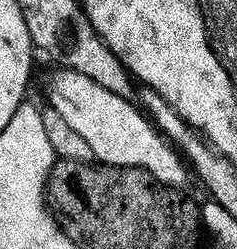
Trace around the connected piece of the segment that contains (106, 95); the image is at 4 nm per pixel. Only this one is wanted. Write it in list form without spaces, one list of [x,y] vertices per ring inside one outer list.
[[[61,66],[56,70],[60,71],[54,72],[48,79],[47,106],[62,113],[62,118],[85,139],[86,145],[90,145],[92,150],[93,160],[108,163],[111,167],[143,167],[165,187],[187,188],[190,171],[181,152],[161,134],[156,124],[137,104],[137,108],[135,107],[132,99],[123,99],[118,93],[110,93],[110,89],[102,89],[102,85],[98,85],[98,81],[78,73],[73,67]]]

